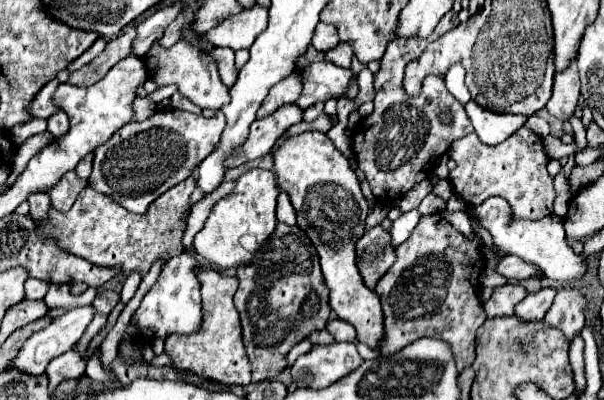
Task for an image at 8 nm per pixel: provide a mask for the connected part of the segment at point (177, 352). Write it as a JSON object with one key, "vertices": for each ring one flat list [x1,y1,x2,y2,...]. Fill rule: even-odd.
{"vertices":[[199,268,201,294,203,294,203,330,193,336,175,336,165,342,165,354,173,360,175,368,197,372,203,378,217,380,221,384,243,384,251,382,251,368,242,340,240,315,233,304,237,290,235,276,223,276,213,268]]}

